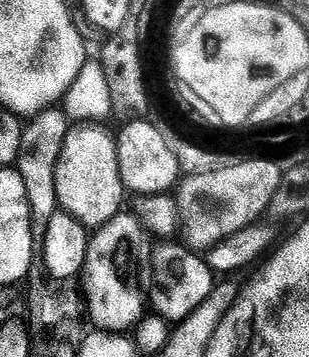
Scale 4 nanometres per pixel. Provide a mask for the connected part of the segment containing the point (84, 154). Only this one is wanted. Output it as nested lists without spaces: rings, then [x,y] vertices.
[[[73,124],[70,125],[69,131],[67,132],[67,140],[63,140],[63,152],[59,156],[59,164],[55,168],[55,192],[57,193],[57,204],[58,207],[64,213],[75,216],[81,221],[86,228],[94,228],[93,226],[105,226],[117,213],[121,210],[121,205],[124,204],[125,198],[127,202],[127,191],[123,180],[121,179],[121,173],[119,172],[119,156],[117,155],[117,140],[112,133],[108,134],[107,131],[102,127],[101,124]]]

